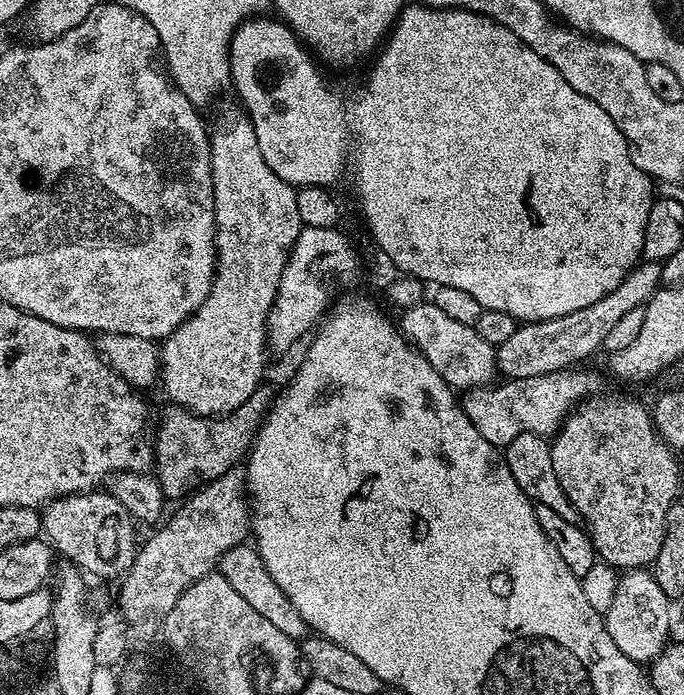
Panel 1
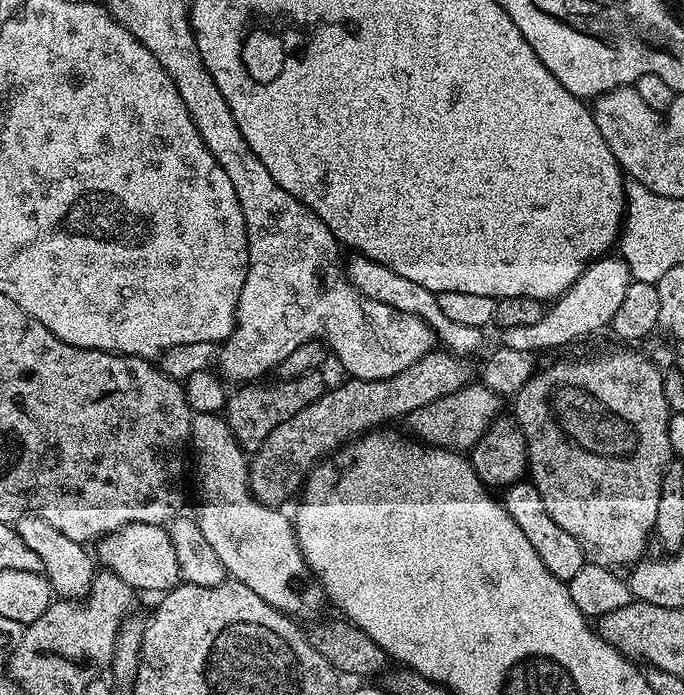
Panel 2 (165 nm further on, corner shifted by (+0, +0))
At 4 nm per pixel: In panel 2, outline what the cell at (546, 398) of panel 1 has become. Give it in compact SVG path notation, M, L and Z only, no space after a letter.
M472 382L467 388L454 394L446 394L446 398L438 398L438 402L430 402L430 406L422 406L414 410L406 418L406 424L413 437L433 448L451 448L453 450L470 450L487 434L493 420L501 415L501 397L484 387L483 383Z

